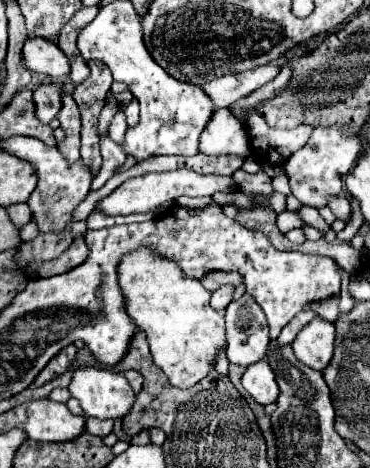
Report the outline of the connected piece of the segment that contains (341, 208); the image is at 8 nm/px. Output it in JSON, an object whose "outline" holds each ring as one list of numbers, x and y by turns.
{"outline":[[335,196,335,198,329,200,327,206,331,208,331,212,333,212,339,220,349,220,349,216,351,216,351,208,349,208,349,200,347,200,347,198]]}

